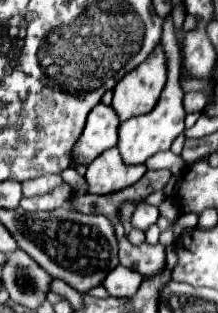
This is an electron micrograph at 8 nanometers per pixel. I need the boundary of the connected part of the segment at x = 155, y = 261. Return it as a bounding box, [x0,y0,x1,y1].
[115,222,167,276]

